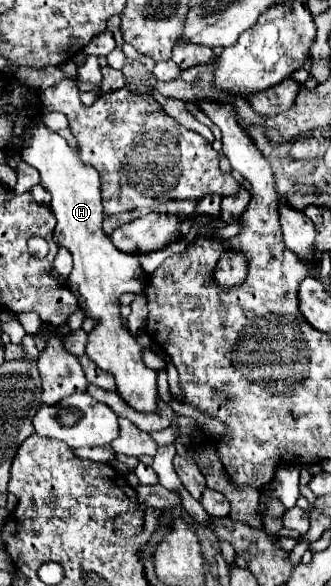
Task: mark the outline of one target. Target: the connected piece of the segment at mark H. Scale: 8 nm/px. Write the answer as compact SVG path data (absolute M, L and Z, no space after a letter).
M36 115L30 119L28 127L24 129L24 149L20 149L22 153L22 159L36 167L40 171L40 185L52 195L52 203L50 203L50 209L56 217L56 227L54 227L54 241L56 245L62 245L66 247L72 257L74 257L74 269L68 277L68 289L78 297L78 307L84 312L84 315L88 318L92 318L92 321L96 321L94 329L92 329L88 335L85 353L86 355L106 373L110 373L116 381L116 393L134 409L134 411L140 411L140 413L158 413L158 385L156 385L156 379L158 379L158 369L150 369L144 365L144 351L146 349L152 349L152 339L148 337L148 333L144 329L138 331L138 335L134 337L130 333L128 327L124 327L122 323L122 315L120 315L120 295L122 293L130 293L130 291L136 291L136 289L144 289L146 285L146 273L144 269L140 267L140 261L136 255L128 255L128 253L122 253L118 251L112 241L108 239L108 235L102 231L102 221L104 221L104 211L102 211L102 195L100 195L100 177L98 177L98 171L84 163L80 159L80 151L70 147L68 141L64 137L60 137L56 131L50 131L42 117Z

